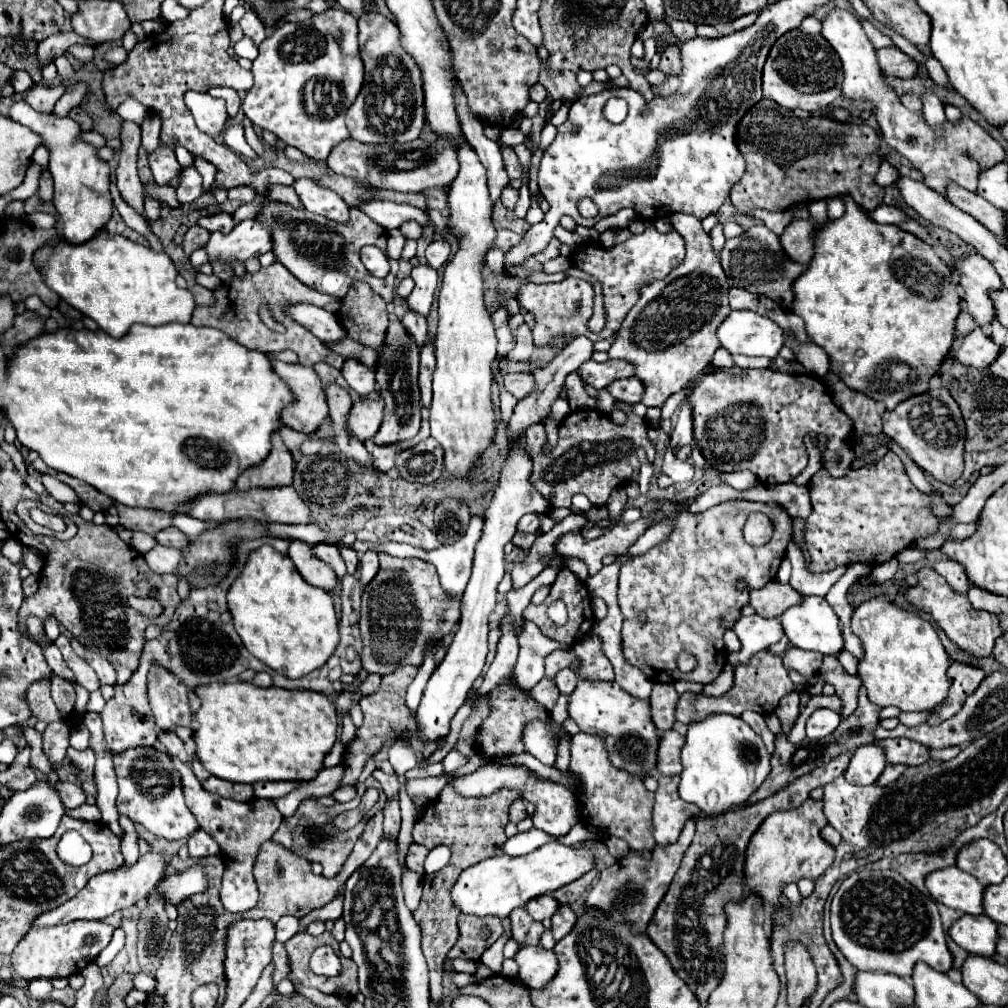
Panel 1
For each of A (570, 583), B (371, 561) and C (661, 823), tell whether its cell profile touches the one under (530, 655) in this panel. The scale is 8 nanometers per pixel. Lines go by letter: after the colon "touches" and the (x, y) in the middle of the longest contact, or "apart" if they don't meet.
A: touches (546, 635)
B: apart
C: apart

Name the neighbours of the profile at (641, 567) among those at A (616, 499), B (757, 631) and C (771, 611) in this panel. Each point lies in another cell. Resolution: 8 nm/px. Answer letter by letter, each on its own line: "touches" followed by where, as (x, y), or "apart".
A: apart
B: touches (734, 620)
C: touches (758, 588)

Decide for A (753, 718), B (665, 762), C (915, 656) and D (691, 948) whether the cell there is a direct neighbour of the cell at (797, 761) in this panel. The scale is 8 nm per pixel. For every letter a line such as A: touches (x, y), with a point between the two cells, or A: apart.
A: touches (773, 744)
B: apart
C: touches (868, 697)
D: touches (798, 778)

